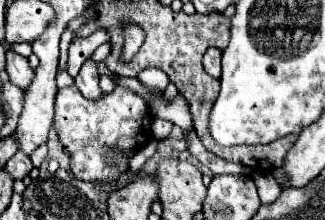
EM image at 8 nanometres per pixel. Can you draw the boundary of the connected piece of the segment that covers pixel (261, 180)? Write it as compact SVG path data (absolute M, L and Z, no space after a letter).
M257 172L257 174L253 176L253 180L255 180L257 192L263 204L273 202L273 200L281 194L281 186L279 186L279 182L273 178L271 172Z

